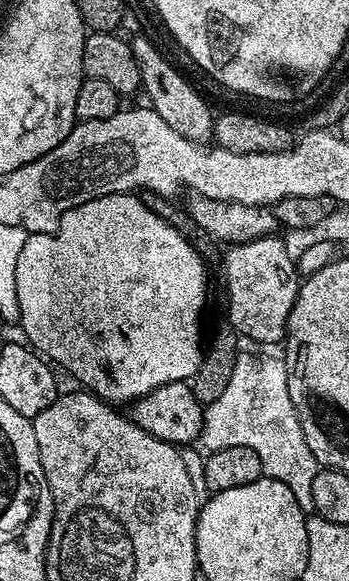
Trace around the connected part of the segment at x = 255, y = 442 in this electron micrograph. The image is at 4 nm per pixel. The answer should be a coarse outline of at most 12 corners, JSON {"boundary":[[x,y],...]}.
{"boundary":[[236,357],[206,407],[208,451],[253,448],[264,475],[315,509],[321,467],[288,363]]}

